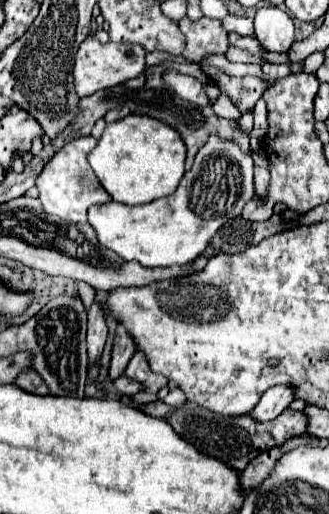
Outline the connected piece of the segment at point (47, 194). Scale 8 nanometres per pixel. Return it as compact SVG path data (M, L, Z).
M80 137L74 139L70 143L66 143L44 167L44 171L38 175L36 187L40 191L40 201L42 207L64 219L64 221L72 221L72 223L86 223L88 221L88 209L92 205L102 205L112 201L112 197L108 197L108 193L104 191L104 187L98 183L98 179L94 177L92 167L88 165L88 153L96 147L96 139L94 137Z

